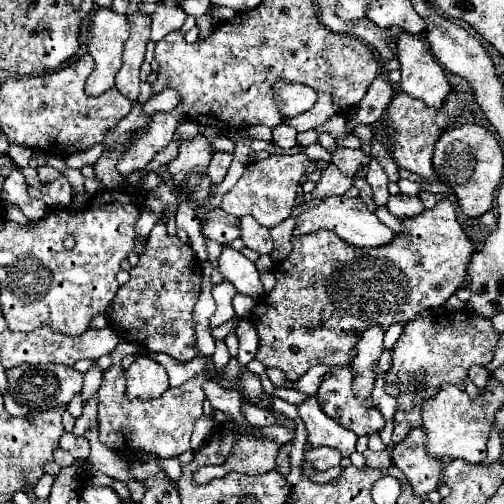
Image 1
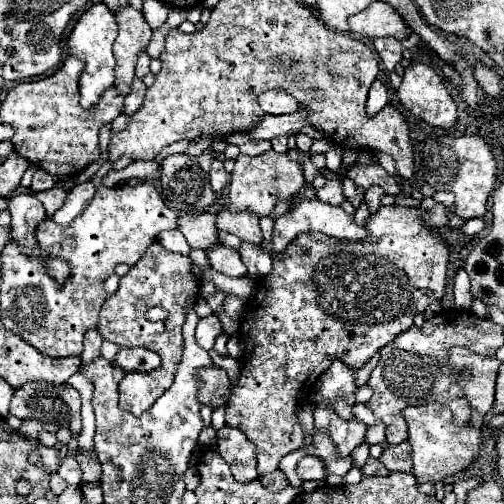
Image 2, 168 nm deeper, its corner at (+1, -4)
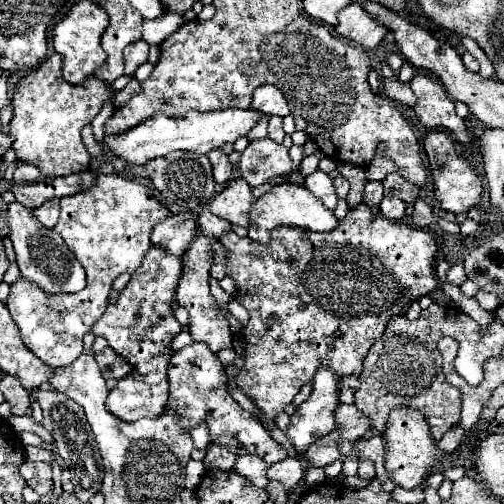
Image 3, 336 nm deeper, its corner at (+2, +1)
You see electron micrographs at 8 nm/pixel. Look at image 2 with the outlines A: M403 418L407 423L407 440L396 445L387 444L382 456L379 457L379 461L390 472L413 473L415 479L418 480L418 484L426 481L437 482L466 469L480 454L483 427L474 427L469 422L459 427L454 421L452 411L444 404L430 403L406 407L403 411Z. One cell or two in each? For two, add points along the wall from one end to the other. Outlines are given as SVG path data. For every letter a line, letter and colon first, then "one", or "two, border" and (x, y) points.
A: two, border (406, 440), (410, 446), (413, 472)

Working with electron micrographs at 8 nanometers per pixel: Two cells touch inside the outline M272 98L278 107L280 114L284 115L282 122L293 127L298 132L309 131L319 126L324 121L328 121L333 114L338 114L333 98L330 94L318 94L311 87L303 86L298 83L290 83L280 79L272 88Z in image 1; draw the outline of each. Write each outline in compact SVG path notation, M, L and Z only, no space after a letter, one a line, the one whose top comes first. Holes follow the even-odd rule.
M280 79L272 88L272 98L284 117L296 117L309 111L317 100L318 93L311 87Z
M321 93L318 94L317 100L309 111L302 115L296 115L296 117L284 117L282 122L298 132L306 132L324 121L328 121L333 114L338 114L336 106L333 104L333 98L330 94Z

